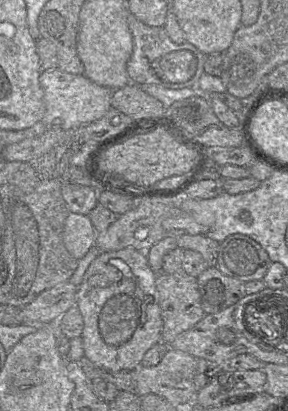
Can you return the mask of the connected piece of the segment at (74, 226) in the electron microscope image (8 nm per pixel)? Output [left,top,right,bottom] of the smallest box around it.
[63,212,97,258]

